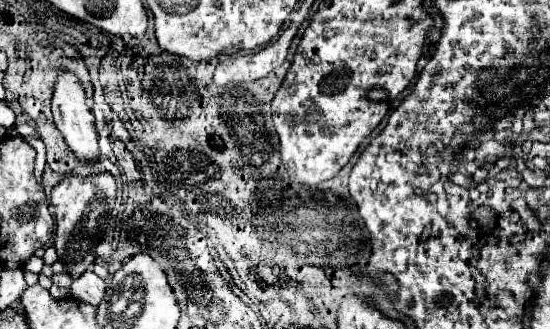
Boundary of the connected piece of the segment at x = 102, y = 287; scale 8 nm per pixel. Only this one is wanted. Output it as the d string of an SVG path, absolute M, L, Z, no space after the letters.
M84 272L70 286L70 294L76 300L92 304L92 306L100 304L100 300L104 298L104 292L106 292L106 282L100 276L96 276L94 272Z

